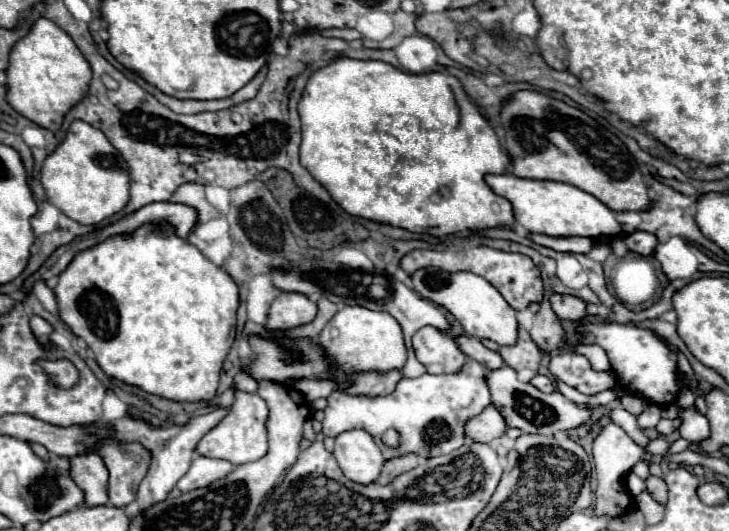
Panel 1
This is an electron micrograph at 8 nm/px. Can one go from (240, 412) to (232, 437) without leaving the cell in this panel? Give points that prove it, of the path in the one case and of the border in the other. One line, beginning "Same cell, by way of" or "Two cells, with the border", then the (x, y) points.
Same cell, by way of (239, 425)

